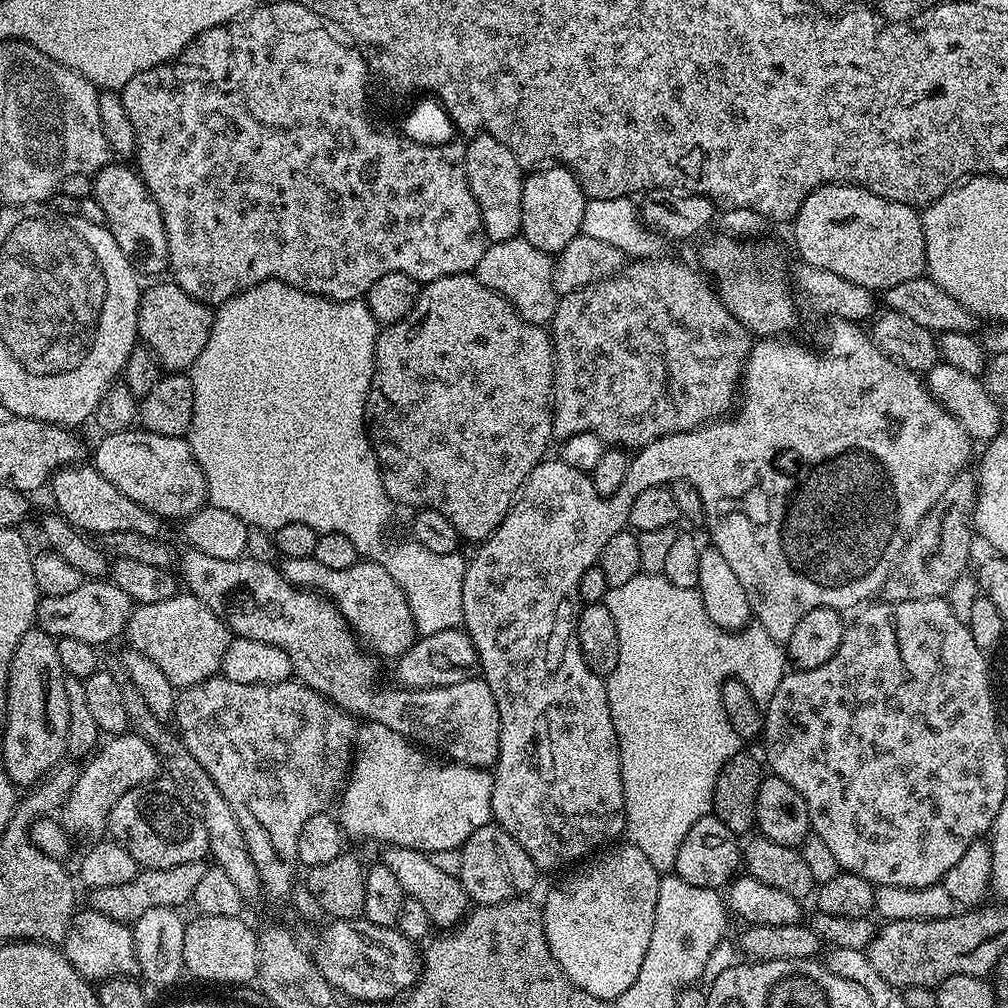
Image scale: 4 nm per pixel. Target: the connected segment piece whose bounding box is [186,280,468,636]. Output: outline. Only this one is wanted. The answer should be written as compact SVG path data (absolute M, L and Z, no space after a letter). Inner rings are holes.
M267 280L258 286L239 292L225 304L215 309L210 338L202 350L192 361L190 375L194 386L194 418L188 428L186 439L198 466L202 466L206 500L211 507L226 510L234 514L234 518L242 518L249 529L261 528L265 534L271 534L286 526L289 522L303 522L316 532L337 532L346 534L350 542L354 542L354 550L365 560L373 560L381 564L398 582L398 586L406 594L406 602L416 619L416 631L420 636L438 634L440 630L459 628L464 623L462 614L462 582L466 578L468 560L459 551L454 554L430 554L422 545L415 542L392 545L388 541L388 523L392 520L394 505L388 499L384 483L380 477L380 464L372 451L372 442L366 431L366 409L368 407L368 391L372 385L372 375L376 369L376 338L378 325L374 314L370 314L367 303L358 300L327 300L324 296L315 296L313 292L304 292L280 280Z

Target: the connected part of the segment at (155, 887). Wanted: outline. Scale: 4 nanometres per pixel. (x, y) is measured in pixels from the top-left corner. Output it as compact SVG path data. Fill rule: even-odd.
M195 860L194 862L182 862L182 866L146 868L137 871L135 878L130 882L122 882L122 886L102 886L101 888L91 889L91 911L106 914L106 918L114 918L114 922L131 925L138 918L142 918L142 914L146 914L150 910L158 910L159 908L183 909L183 904L187 905L191 901L194 889L198 886L199 880L202 879L202 874L206 874L208 867L209 865L204 860Z

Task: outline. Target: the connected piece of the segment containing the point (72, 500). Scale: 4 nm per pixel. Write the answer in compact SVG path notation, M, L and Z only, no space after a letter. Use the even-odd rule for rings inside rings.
M80 466L60 468L52 475L50 489L52 488L52 500L56 503L55 511L59 515L65 516L85 534L98 532L103 537L114 531L137 531L138 534L152 537L161 535L161 517L126 498L126 494L119 492L114 482L106 482L106 478L102 478L95 466L76 467Z

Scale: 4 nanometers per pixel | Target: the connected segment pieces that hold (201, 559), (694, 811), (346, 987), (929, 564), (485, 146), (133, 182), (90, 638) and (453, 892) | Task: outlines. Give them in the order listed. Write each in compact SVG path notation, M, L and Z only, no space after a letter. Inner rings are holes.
M195 550L185 553L180 560L178 572L183 583L184 580L188 583L187 591L197 596L219 620L223 620L224 627L229 633L254 638L258 642L270 642L270 646L286 650L295 679L299 683L319 692L321 696L325 696L353 717L363 718L373 724L390 726L390 730L408 737L425 750L431 750L433 753L445 752L448 755L445 757L449 761L485 770L495 765L500 753L500 715L498 702L494 702L494 694L490 694L490 686L484 679L463 680L441 688L380 688L379 682L376 681L377 661L362 647L361 641L339 608L321 593L307 588L297 588L284 577L279 567L274 568L264 560L223 560L210 558L210 554L202 554Z
M662 574L630 578L622 586L609 588L602 602L614 614L614 626L618 626L618 666L614 666L606 683L610 718L614 718L620 747L626 836L646 854L656 872L668 874L676 867L678 846L690 834L690 826L712 812L714 782L718 782L722 766L742 748L730 718L726 718L722 686L727 680L742 682L761 706L767 706L786 675L786 652L755 622L738 632L718 627L708 617L696 588L674 586Z
M363 918L332 920L330 926L328 944L318 945L316 952L314 948L314 959L337 993L345 992L353 1002L378 1002L395 1000L416 985L422 971L417 945L395 928L374 926Z
M971 470L959 472L954 482L946 486L942 498L938 498L926 518L922 518L918 530L914 530L904 553L900 555L899 562L886 578L882 589L885 601L897 604L947 597L954 582L958 582L958 578L969 571L968 559L972 556L972 540L974 541L974 525L970 513L976 506L977 487L977 473Z
M477 134L467 141L464 149L464 173L478 202L482 214L485 237L491 243L515 240L521 235L522 190L524 189L525 169L516 161L516 156L498 138L487 134Z
M110 162L95 173L91 195L97 197L102 210L106 210L107 229L114 234L122 254L126 254L132 261L137 273L165 271L168 268L168 239L164 233L164 221L160 219L160 210L155 200L145 198L148 196L148 188L140 179L139 171L132 166L127 168L124 164L127 163ZM147 220L154 222L147 224Z
M85 579L78 590L58 596L40 596L36 606L35 623L41 632L48 632L57 638L78 638L78 642L90 642L103 646L115 636L125 635L132 617L134 601L114 586L111 579Z
M397 844L383 845L379 851L379 863L384 864L386 870L390 870L390 874L394 874L394 878L398 878L398 886L402 886L407 899L419 902L426 909L426 914L430 914L430 922L437 929L451 930L468 915L470 901L459 876L446 874L438 866L434 866L429 853Z

